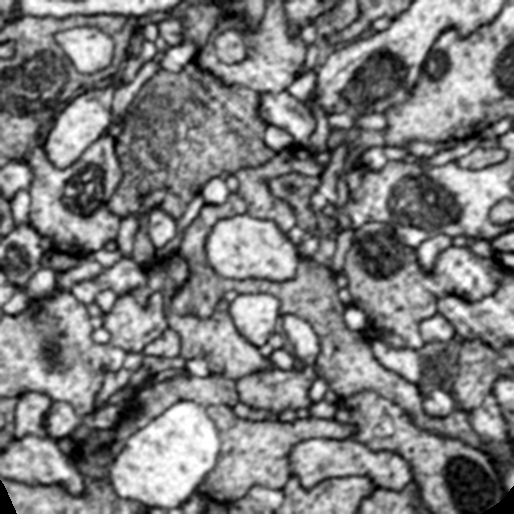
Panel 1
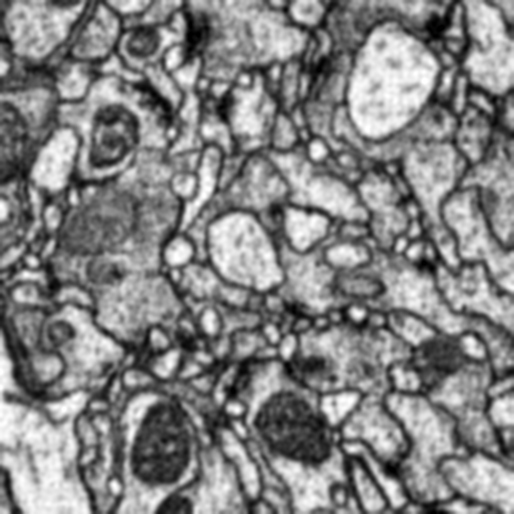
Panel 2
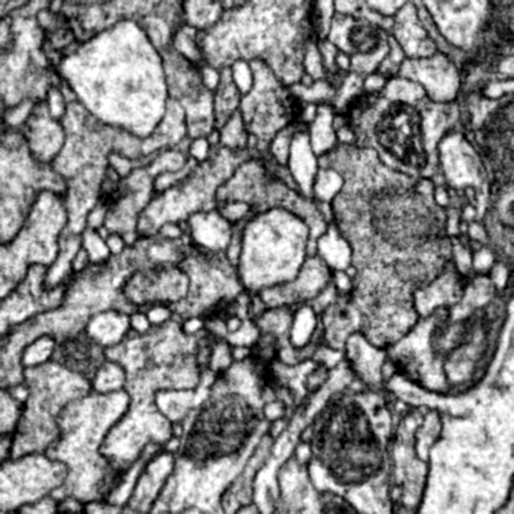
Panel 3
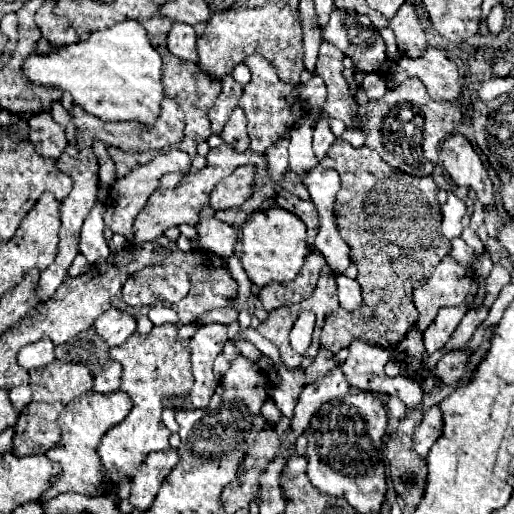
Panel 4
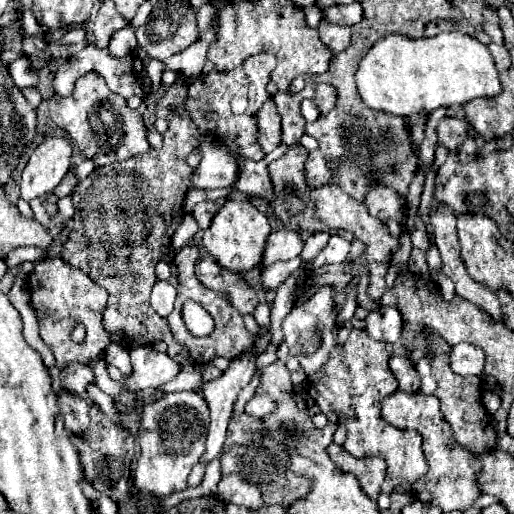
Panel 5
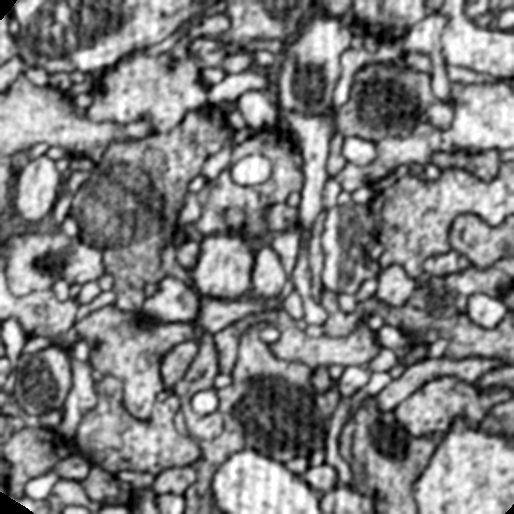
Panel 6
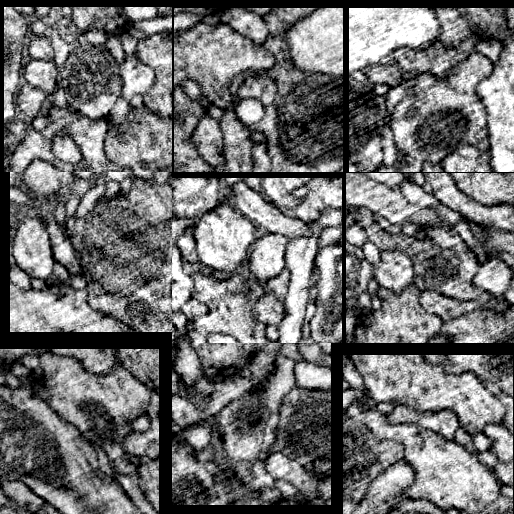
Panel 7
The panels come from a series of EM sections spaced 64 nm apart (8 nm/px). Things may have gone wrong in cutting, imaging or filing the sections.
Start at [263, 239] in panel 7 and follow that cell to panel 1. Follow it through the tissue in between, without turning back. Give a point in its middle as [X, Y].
[254, 313]

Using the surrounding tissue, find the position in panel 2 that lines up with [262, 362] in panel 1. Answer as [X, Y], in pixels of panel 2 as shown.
[350, 210]

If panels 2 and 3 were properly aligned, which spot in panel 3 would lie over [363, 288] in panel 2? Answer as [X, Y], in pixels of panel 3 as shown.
[150, 288]

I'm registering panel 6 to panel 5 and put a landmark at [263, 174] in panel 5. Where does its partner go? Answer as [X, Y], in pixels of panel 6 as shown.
[209, 325]

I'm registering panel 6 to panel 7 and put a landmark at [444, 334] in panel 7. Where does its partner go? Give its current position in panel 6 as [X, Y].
[456, 239]

